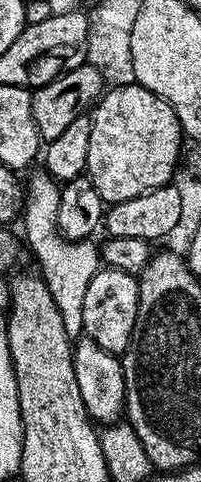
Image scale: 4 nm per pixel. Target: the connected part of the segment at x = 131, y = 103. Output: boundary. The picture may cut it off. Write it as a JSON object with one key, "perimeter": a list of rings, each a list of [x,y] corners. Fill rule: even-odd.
{"perimeter":[[[120,84],[104,91],[90,117],[89,158],[85,175],[93,182],[97,194],[101,194],[104,205],[129,202],[129,198],[137,198],[149,190],[172,183],[177,172],[175,167],[181,164],[185,137],[169,102],[140,84]]]}

